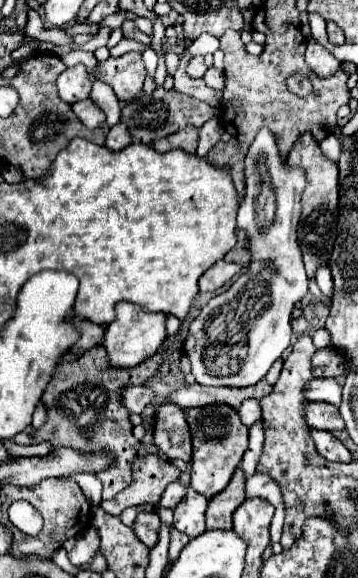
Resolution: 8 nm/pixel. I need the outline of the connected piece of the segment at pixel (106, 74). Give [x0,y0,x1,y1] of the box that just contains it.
[96,52,146,102]

